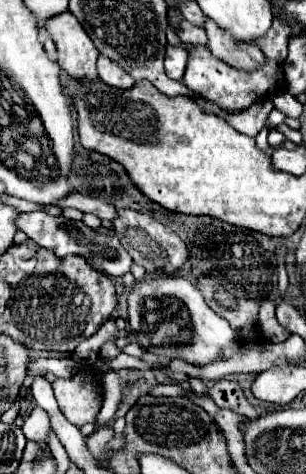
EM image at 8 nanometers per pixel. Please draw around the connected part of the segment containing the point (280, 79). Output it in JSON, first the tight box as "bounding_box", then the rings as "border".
{"bounding_box":[182,17,290,113],"border":[[[274,17],[270,31],[266,35],[256,39],[256,45],[260,51],[266,55],[264,67],[256,71],[238,71],[232,65],[224,63],[222,59],[214,57],[206,45],[192,45],[188,53],[188,63],[186,63],[186,73],[182,83],[194,91],[200,93],[204,99],[220,105],[220,109],[228,113],[240,113],[242,109],[248,109],[252,103],[272,97],[276,93],[286,91],[286,79],[284,79],[284,59],[288,55],[288,39],[290,39],[290,27],[288,21],[282,17]]]}

